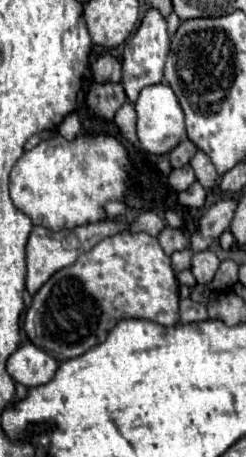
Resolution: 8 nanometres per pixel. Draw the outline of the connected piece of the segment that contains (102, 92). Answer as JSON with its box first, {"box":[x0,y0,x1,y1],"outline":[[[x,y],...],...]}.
{"box":[88,83,126,119],"outline":[[[94,83],[88,93],[88,107],[104,119],[112,119],[118,107],[124,103],[126,103],[126,95],[120,83],[106,83],[106,85]]]}

